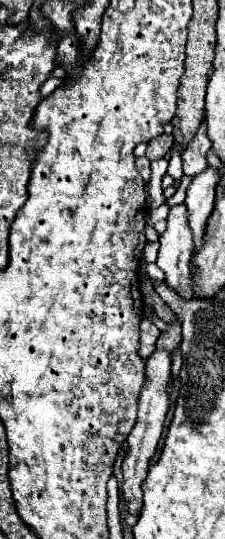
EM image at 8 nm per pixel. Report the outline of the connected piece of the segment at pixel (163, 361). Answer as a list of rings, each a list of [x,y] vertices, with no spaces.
[[[175,318],[173,322],[167,324],[167,330],[161,332],[161,336],[155,342],[155,352],[145,360],[145,384],[141,388],[139,400],[137,400],[137,422],[127,436],[127,456],[123,458],[123,498],[129,514],[139,514],[143,500],[141,500],[141,482],[147,476],[149,470],[149,460],[157,450],[157,442],[163,434],[165,426],[165,416],[169,410],[169,392],[167,386],[171,382],[171,360],[173,360],[173,350],[177,350],[181,344],[181,320]]]

